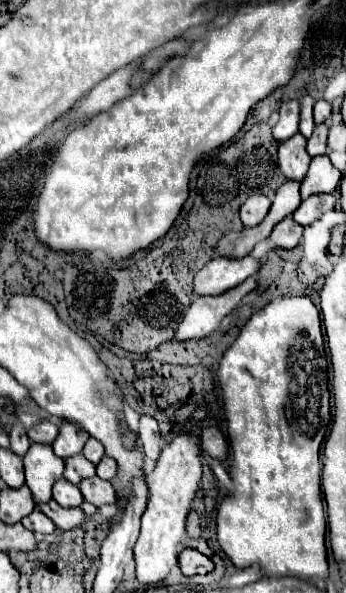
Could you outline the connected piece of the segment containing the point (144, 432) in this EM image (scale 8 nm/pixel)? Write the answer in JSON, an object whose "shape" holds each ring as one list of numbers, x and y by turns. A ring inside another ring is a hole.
{"shape":[[142,415,142,417,140,417,138,437,140,437,140,441,142,441,146,459,152,461,152,463,156,463,156,461,158,461,158,455,160,455,160,451,162,451,162,437,160,437,158,423,156,423,154,417,148,417,148,415]]}

